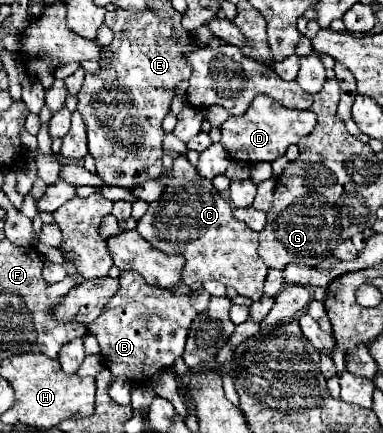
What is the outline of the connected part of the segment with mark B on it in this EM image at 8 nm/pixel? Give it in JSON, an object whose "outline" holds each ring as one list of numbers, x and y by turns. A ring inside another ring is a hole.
{"outline":[[121,271,117,293,97,321,87,325,87,331,97,337,103,361,115,377,145,381,183,355,187,331,195,317,187,295,149,287,137,271]]}

